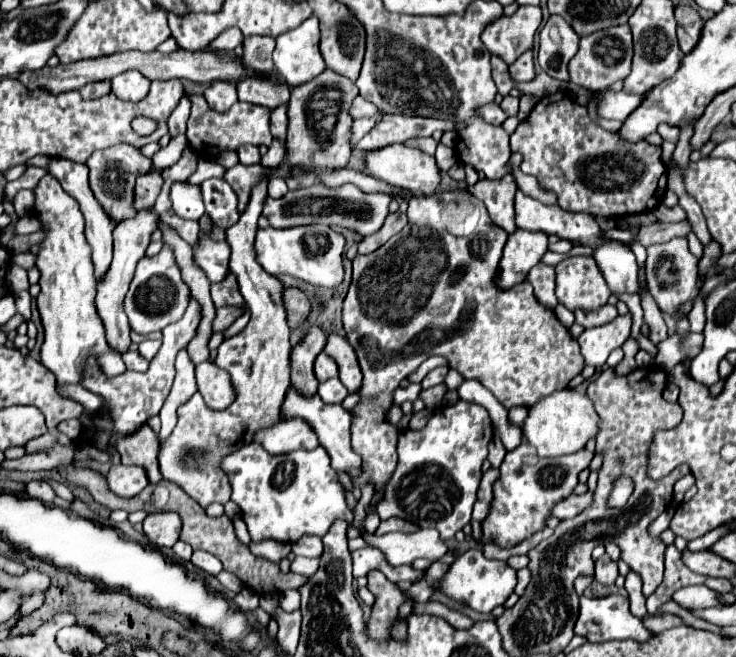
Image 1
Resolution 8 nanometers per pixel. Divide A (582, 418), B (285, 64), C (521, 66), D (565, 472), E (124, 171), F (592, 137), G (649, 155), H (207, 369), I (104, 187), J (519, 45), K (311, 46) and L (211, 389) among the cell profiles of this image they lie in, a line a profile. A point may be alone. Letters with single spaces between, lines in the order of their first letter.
A
B K
C
D
E I
F G
H L
J

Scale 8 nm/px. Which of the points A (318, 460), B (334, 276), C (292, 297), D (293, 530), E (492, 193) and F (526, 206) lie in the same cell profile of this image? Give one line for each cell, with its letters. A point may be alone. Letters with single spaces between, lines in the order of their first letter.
A D
B
C
E
F

